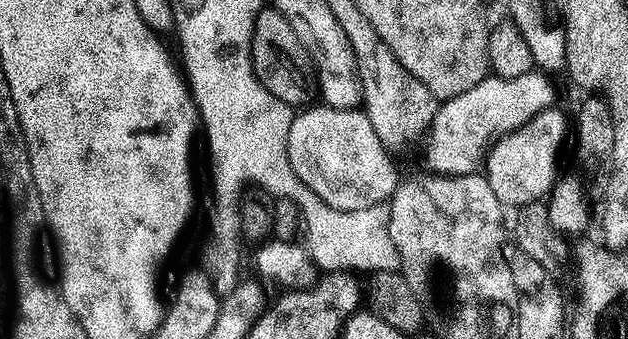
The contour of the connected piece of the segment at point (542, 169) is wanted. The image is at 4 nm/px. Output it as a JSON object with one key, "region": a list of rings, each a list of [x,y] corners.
{"region":[[[552,106],[525,122],[525,126],[505,134],[492,146],[485,161],[485,175],[504,206],[528,204],[550,196],[551,188],[560,175],[559,151],[566,136],[568,139],[568,113],[566,116],[559,106]]]}

